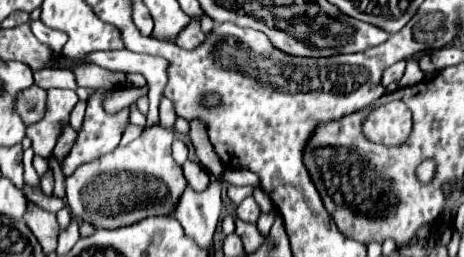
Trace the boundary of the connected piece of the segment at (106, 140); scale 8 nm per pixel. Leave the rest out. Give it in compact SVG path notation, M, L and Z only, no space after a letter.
M100 87L100 89L96 89L96 91L90 95L90 99L88 99L84 123L82 123L82 127L80 127L80 131L78 131L78 137L76 137L70 153L68 153L68 155L64 157L64 161L62 161L62 171L64 171L66 177L68 177L68 173L72 173L78 165L82 165L82 163L86 163L86 161L94 161L94 159L98 159L98 157L114 151L114 149L118 147L120 139L122 139L124 129L126 129L128 123L130 123L130 107L124 107L124 109L118 111L118 113L106 113L106 111L104 111L102 101L104 101L104 97L106 97L108 91L112 91L112 89Z

